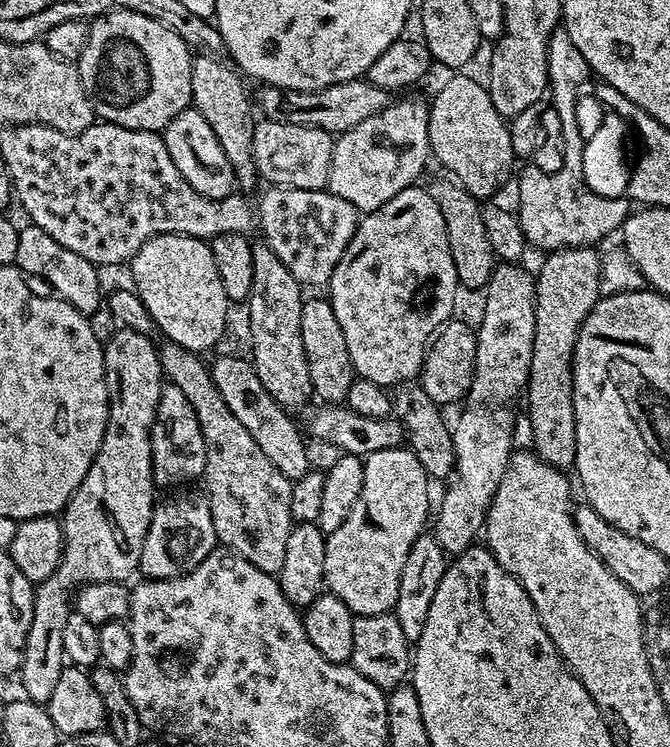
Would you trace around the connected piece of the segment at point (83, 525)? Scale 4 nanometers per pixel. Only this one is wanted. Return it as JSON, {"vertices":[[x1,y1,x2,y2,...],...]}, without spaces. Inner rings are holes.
{"vertices":[[117,327,116,333,104,344,104,377,106,378,106,386,108,387,108,421,106,422,106,430,102,438,102,446,98,450,98,454,94,458,94,462,90,466,90,470,86,470,86,478,82,478,82,482,78,486,78,490,68,500,68,507,62,513,62,531,64,534,64,551,58,570,54,574,50,574,50,578,46,578,42,583,35,585,34,588,34,618,30,618,30,630,26,634,26,646,24,647,24,661,20,663,20,671,18,679,24,687,23,695,29,700,33,700,35,704,47,705,50,694,54,694,54,685,57,684,58,678,62,674,62,670,66,667,64,651,62,650,62,626,66,626,66,618,70,609,74,604,74,593,81,586,92,583,110,583,112,581,127,581,127,576,131,572,135,573,140,567,140,559,142,558,142,542,146,542,146,530,150,526,150,518,152,517,152,509,154,507,154,499,152,495,158,492,157,485,152,478,152,427,154,426,154,418,156,417,156,407,160,401,160,392,164,389,166,377,164,371,160,368,160,354,157,345,147,336,138,334,129,328]]}

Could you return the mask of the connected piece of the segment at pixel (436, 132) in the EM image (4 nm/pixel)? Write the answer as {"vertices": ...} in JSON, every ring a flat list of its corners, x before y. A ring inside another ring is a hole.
{"vertices":[[461,72,455,73,443,84,442,91,433,95,428,113,429,151,434,160,438,160,457,180,461,187,479,200,489,199,505,178,510,166,515,161,513,143,510,142,509,125,498,114,487,87,466,78]]}

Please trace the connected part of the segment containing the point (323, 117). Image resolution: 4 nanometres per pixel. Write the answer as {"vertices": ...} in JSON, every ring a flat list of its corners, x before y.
{"vertices":[[366,78,338,82,334,86,326,86,313,92,299,92,285,88,267,86,255,93,254,104,269,120,281,120,287,124,305,124,311,128,321,128,333,134,346,130,354,130,358,122,364,122,374,114,378,114,390,103,390,93,371,84]]}

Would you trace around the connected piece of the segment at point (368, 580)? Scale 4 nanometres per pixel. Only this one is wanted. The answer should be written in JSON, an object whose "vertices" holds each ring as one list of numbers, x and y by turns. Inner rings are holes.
{"vertices":[[407,446,378,450,363,457,364,473,362,474,362,494,354,502,354,510,346,517,346,522,338,530,327,533,326,562,324,563,324,582,331,595,342,598,352,611,353,617,382,615,391,613,396,606,398,586,402,578,402,566,406,566,406,554,419,536,425,535,424,523,429,523,428,484,430,477,422,462]]}

